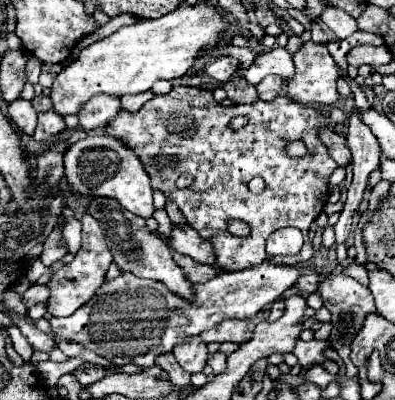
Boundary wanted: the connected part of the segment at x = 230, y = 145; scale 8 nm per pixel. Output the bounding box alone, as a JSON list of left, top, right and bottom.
[107,85,337,271]

